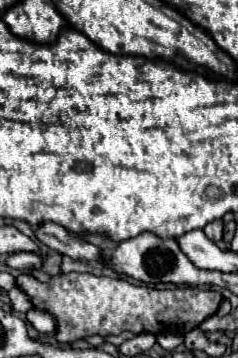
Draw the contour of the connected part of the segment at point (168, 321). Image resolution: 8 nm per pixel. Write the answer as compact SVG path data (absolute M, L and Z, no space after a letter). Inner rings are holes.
M20 274L16 286L30 296L34 308L48 312L56 320L56 340L76 342L80 338L100 334L116 336L124 330L132 334L188 334L198 328L208 316L216 314L222 304L222 294L216 290L198 290L197 287L156 290L147 285L128 284L126 280L94 274L60 274L42 284L34 276ZM68 278L76 284L74 290L62 290L62 280Z

